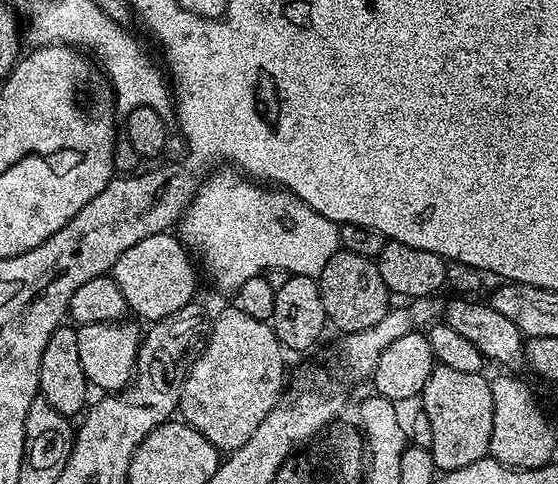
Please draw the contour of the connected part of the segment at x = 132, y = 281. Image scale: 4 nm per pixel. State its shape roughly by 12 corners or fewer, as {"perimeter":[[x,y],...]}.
{"perimeter":[[175,233],[112,265],[129,311],[151,324],[189,305],[197,263]]}

